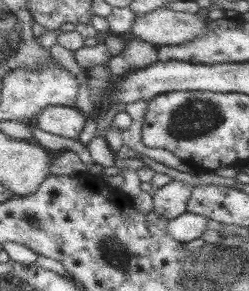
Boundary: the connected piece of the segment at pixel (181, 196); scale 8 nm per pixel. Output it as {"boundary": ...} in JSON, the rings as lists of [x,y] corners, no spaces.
{"boundary":[[[172,179],[166,186],[155,190],[154,213],[164,217],[168,222],[178,218],[188,211],[188,202],[193,190],[192,185]]]}

